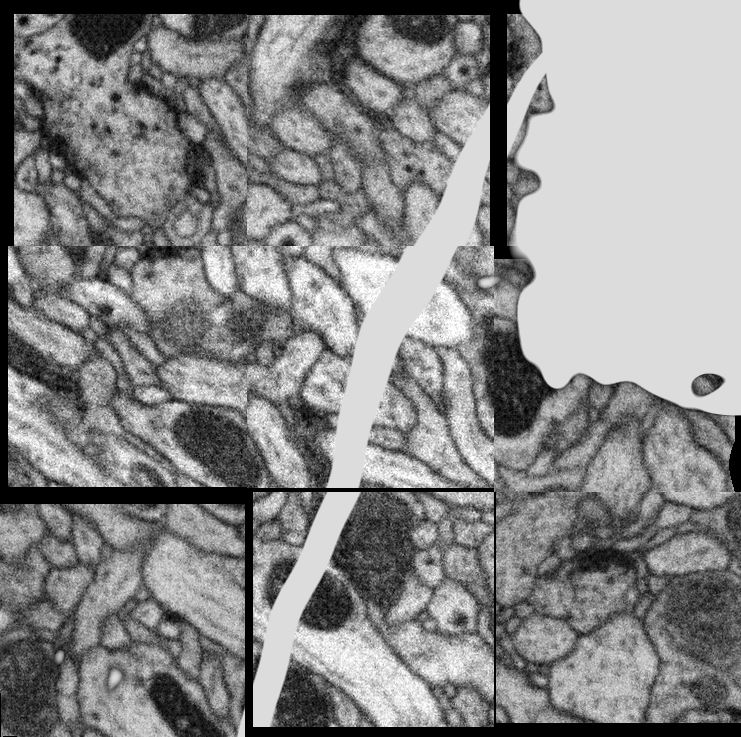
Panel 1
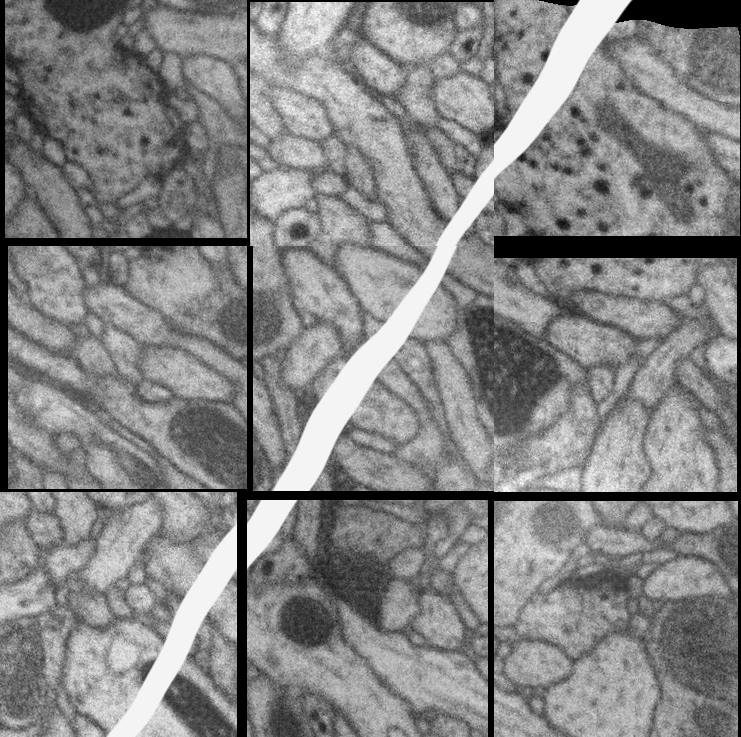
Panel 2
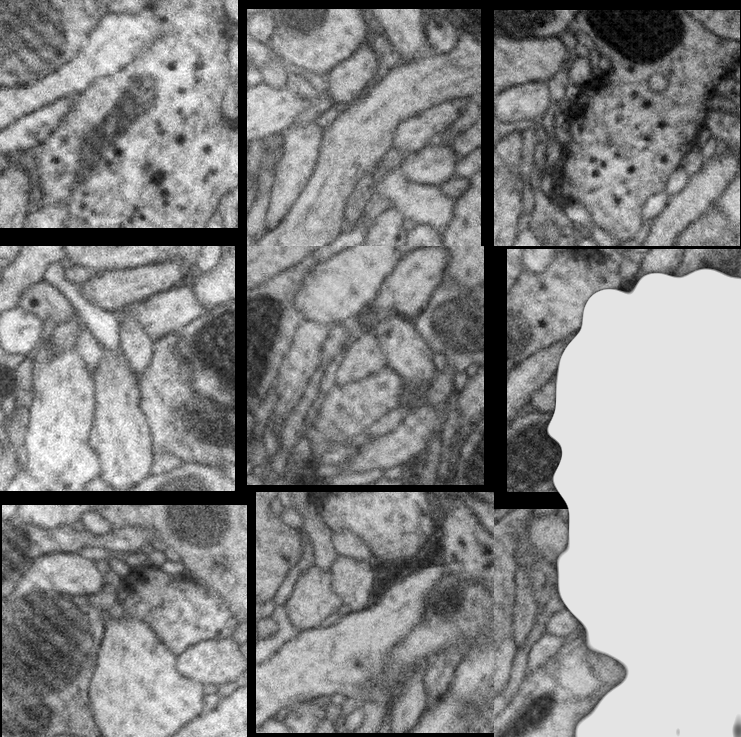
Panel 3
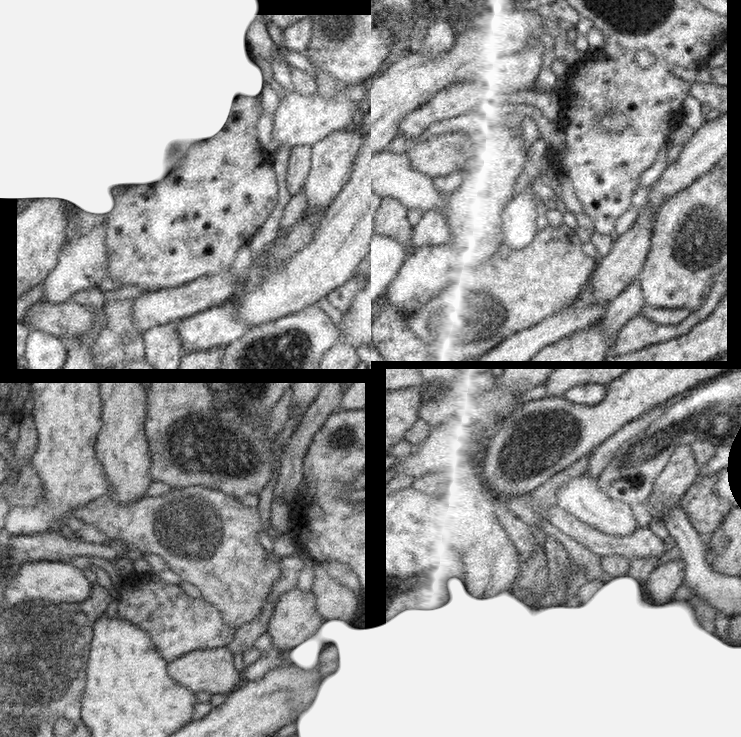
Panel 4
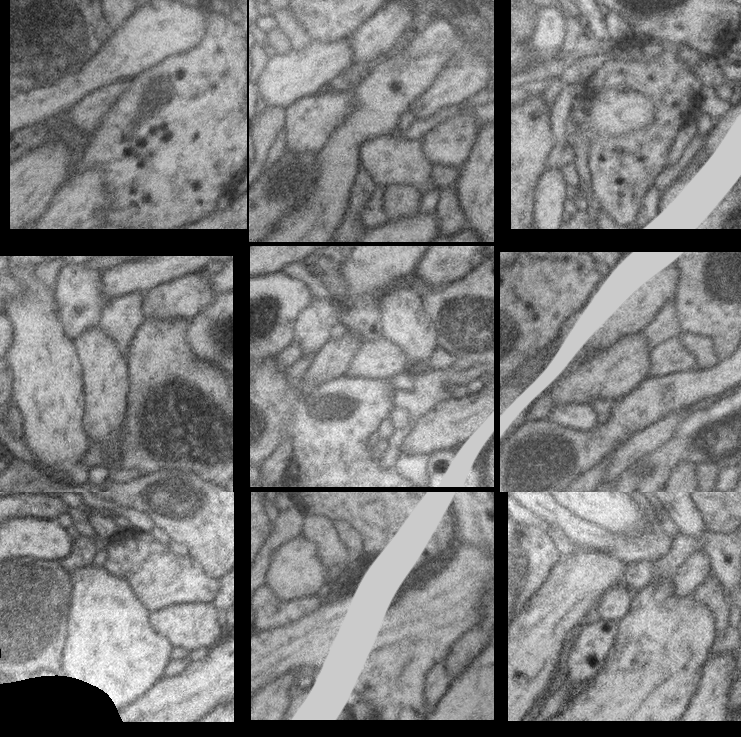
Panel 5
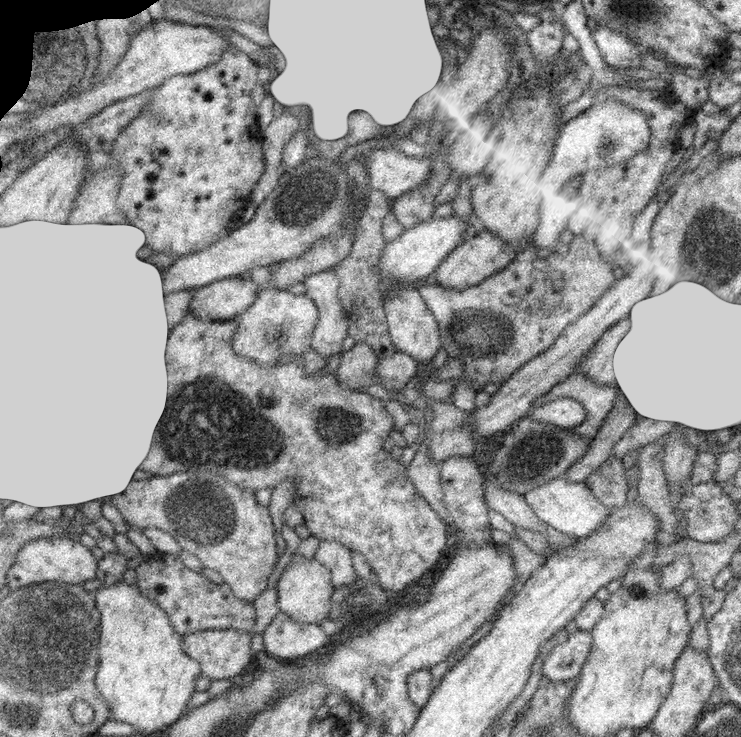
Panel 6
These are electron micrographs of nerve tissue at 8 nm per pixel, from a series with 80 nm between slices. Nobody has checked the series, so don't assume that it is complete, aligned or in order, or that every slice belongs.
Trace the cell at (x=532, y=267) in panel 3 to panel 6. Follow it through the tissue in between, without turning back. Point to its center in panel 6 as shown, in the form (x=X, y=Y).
(x=605, y=135)

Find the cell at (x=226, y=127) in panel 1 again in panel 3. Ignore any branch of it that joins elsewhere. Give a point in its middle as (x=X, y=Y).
(x=517, y=103)

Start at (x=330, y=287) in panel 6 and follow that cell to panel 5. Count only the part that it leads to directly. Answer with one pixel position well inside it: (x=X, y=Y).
(x=313, y=326)

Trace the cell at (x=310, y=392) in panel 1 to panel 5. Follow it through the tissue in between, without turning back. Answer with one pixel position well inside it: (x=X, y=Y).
(x=180, y=414)

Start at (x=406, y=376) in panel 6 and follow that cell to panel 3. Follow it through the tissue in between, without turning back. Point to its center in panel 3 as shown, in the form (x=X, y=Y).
(x=364, y=356)

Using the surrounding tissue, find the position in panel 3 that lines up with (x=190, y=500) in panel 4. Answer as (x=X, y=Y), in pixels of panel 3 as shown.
(x=184, y=478)

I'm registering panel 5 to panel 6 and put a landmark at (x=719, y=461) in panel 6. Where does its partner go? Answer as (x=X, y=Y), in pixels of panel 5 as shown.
(x=728, y=470)

